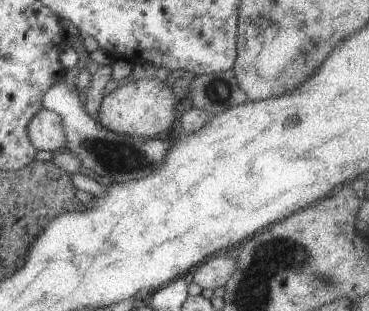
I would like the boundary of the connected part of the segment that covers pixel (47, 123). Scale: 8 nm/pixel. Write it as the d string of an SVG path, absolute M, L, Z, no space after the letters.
M48 109L34 113L27 124L27 135L36 150L54 152L65 144L60 115Z

